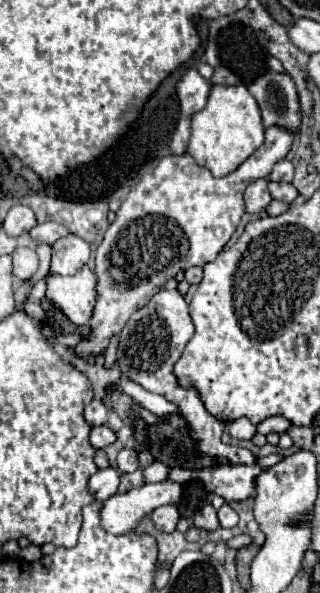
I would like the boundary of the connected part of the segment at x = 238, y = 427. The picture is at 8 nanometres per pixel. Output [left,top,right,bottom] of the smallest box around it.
[227,418,255,440]

